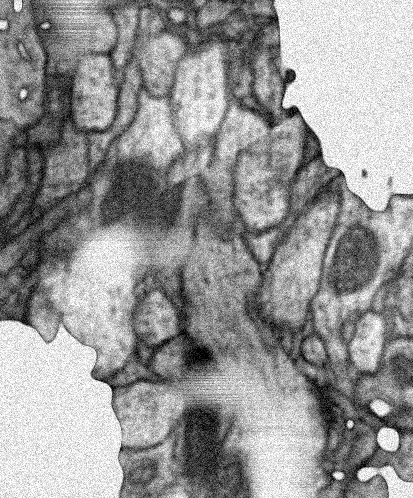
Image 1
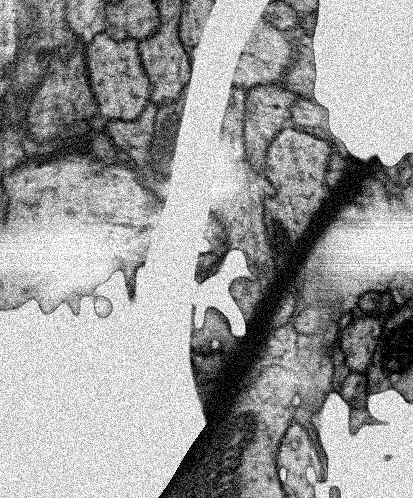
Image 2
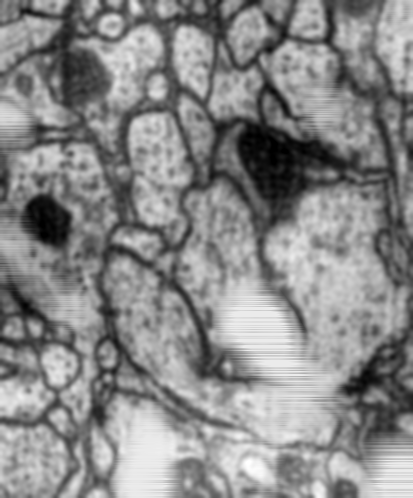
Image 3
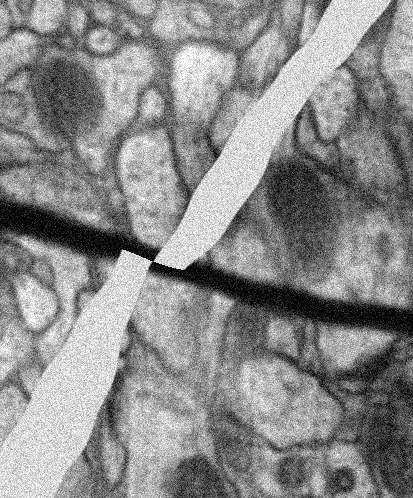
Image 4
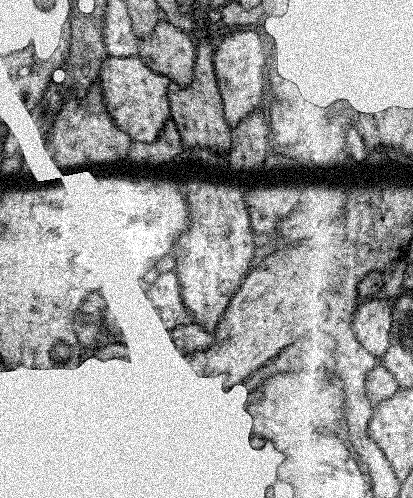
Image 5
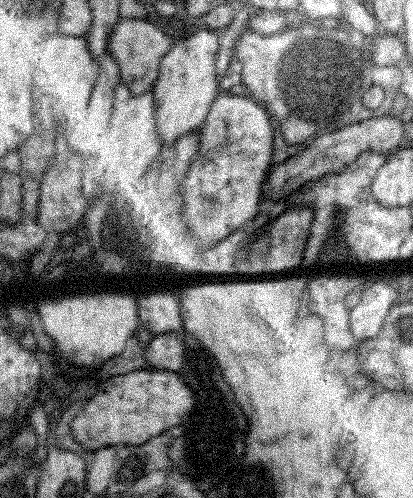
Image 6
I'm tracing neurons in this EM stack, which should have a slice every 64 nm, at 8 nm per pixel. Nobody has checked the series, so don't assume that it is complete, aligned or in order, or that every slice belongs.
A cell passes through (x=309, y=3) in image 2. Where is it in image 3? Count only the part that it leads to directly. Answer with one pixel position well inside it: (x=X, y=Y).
(x=166, y=6)

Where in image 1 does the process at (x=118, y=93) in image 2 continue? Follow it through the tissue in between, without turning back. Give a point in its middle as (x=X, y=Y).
(x=93, y=95)

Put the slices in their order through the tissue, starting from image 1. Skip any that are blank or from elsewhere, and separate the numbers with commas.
1, 6, 4, 3, 5, 2

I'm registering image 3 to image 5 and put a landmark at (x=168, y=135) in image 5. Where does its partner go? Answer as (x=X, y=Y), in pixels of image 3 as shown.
(x=270, y=107)

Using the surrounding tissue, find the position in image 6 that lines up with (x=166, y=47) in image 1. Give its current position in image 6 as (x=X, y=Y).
(x=153, y=42)

